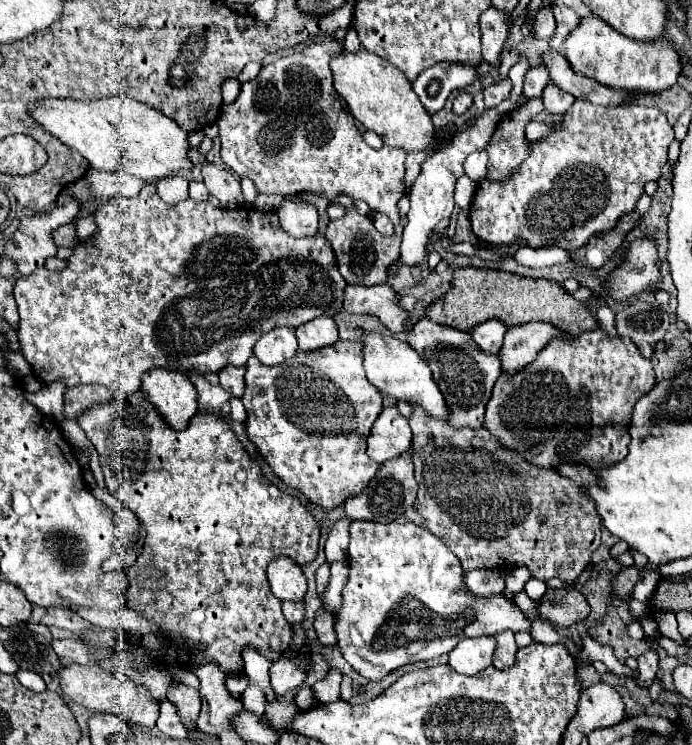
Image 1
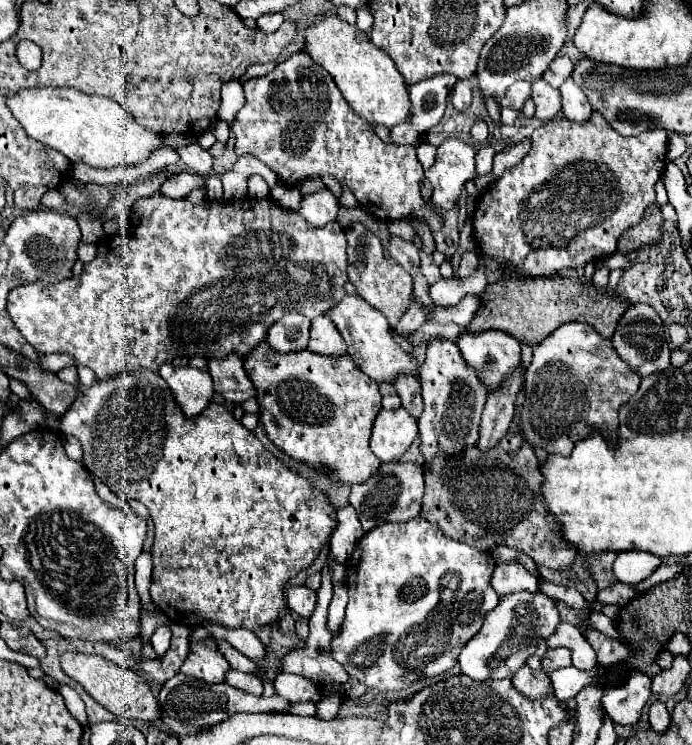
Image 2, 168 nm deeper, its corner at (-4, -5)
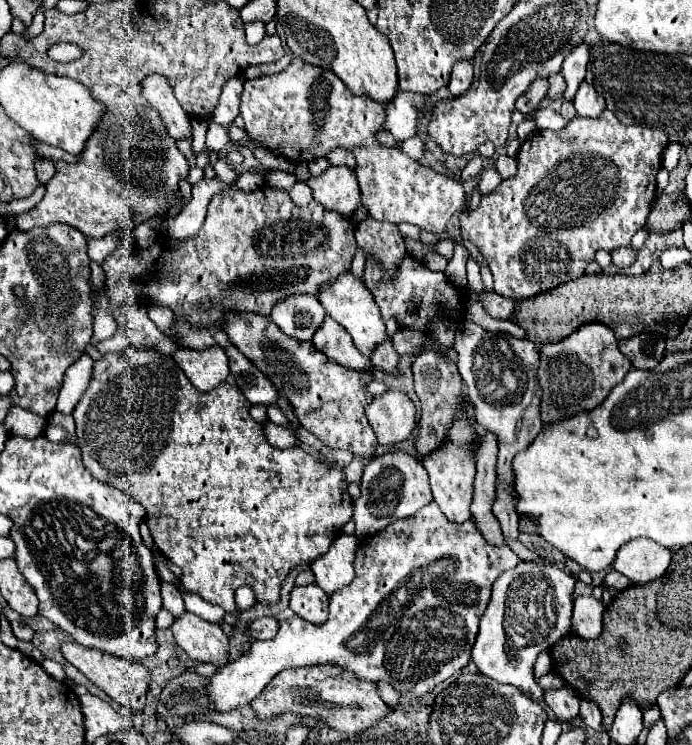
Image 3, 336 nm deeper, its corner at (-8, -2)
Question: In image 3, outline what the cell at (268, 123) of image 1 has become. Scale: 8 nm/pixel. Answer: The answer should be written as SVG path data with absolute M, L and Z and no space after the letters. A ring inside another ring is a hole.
M292 58L290 66L278 74L272 76L260 76L254 80L246 80L242 104L240 104L240 116L244 118L244 130L258 140L264 148L284 156L290 162L312 162L316 158L328 156L336 148L346 148L356 158L356 172L358 172L358 184L362 192L362 206L382 222L408 222L418 226L420 230L428 230L432 234L442 234L446 228L446 222L452 218L454 212L458 212L464 206L464 188L460 182L436 174L430 168L424 168L420 162L412 160L408 154L400 150L400 146L382 146L378 142L378 132L386 120L386 110L382 104L354 96L346 84L336 78L334 72L310 66L302 62L302 58Z

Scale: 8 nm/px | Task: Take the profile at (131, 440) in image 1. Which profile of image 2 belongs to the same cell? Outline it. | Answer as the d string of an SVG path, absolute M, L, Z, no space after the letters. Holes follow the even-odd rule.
M142 371L142 373L118 373L114 381L94 381L92 387L86 387L82 395L76 397L74 405L64 413L62 417L62 433L64 435L74 435L82 443L84 451L84 467L98 477L102 483L106 481L108 489L118 495L120 499L136 499L148 507L150 519L154 521L156 533L154 533L154 545L152 545L152 561L154 561L154 571L152 571L152 585L150 585L150 595L152 601L162 609L162 613L172 621L186 625L190 629L200 627L204 623L220 623L224 627L236 629L244 627L250 631L256 631L268 623L276 623L282 611L286 609L284 601L284 585L288 579L292 579L298 571L306 569L308 565L314 563L318 557L320 549L326 545L330 539L332 531L336 529L336 509L328 501L326 493L318 487L314 487L308 479L300 477L296 471L292 471L288 465L284 465L280 459L276 459L266 447L260 443L260 439L248 431L238 419L234 419L232 411L226 405L220 403L210 403L208 409L202 411L202 415L196 415L188 419L178 403L174 401L174 395L166 381L160 377L160 373L154 371Z

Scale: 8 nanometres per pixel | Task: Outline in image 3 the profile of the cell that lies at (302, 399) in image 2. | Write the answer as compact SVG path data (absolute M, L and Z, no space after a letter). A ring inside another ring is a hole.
M228 314L224 332L230 342L276 386L278 396L284 396L292 408L298 424L312 432L328 448L350 450L356 458L372 460L376 456L378 440L366 420L366 406L374 400L368 392L368 382L374 380L370 370L352 370L326 358L312 342L294 342L286 338L270 322L258 314Z

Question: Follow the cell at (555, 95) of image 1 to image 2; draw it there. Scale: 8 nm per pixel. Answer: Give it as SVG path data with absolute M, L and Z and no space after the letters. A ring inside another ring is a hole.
M568 79L562 87L562 111L566 115L566 119L576 121L576 123L584 123L590 119L592 107L586 99L586 95L582 93L582 89L578 89L578 85L574 85L572 79Z

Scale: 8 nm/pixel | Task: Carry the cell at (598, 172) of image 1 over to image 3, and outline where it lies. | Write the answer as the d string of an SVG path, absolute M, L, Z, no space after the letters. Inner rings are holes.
M604 110L598 118L590 120L590 118L582 118L576 116L572 120L568 120L568 124L554 132L554 130L536 130L532 138L528 138L518 152L518 172L514 178L502 180L498 184L498 188L488 194L482 196L482 202L478 206L478 210L470 212L470 214L462 214L464 218L460 218L460 226L462 226L462 238L472 242L480 254L486 258L492 274L494 274L494 292L502 294L506 298L514 298L514 300L522 300L522 298L530 298L536 296L540 292L546 292L550 288L556 288L560 284L564 284L566 280L574 280L578 276L584 274L586 266L594 260L594 254L598 250L616 250L622 246L628 246L632 236L644 226L646 222L646 214L650 212L650 202L656 198L656 174L662 168L662 152L668 146L668 134L660 128L642 128L642 126L624 126L622 122L618 122L618 118L614 118L614 114L610 114L610 110ZM554 242L558 242L558 246L562 250L566 250L566 258L554 258Z

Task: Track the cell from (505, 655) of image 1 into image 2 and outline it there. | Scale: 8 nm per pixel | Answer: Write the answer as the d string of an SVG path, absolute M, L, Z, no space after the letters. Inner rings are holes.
M530 667L518 669L512 683L524 697L530 697L530 699L534 699L534 697L554 697L548 675L534 673Z

